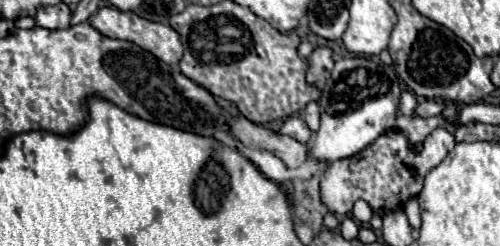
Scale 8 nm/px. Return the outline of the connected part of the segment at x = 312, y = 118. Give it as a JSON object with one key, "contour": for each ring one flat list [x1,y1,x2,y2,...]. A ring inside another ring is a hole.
{"contour":[[310,102,310,104,304,108,304,120,306,120,306,124,308,124,308,128,310,128,312,132,318,130,318,126,320,126,320,108,318,108,316,102]]}

